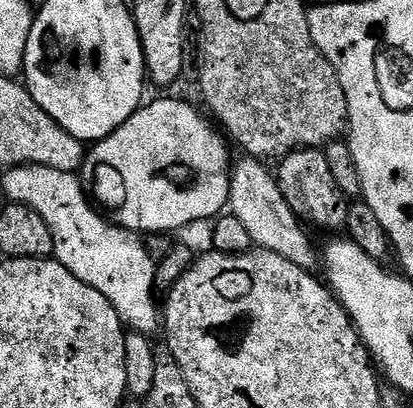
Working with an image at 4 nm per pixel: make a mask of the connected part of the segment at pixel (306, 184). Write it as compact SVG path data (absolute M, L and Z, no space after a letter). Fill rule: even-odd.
M325 149L294 150L287 158L281 159L277 166L276 177L280 192L303 223L311 222L322 230L341 231L345 227L351 203L340 192L340 184L336 184L332 168L328 168Z

